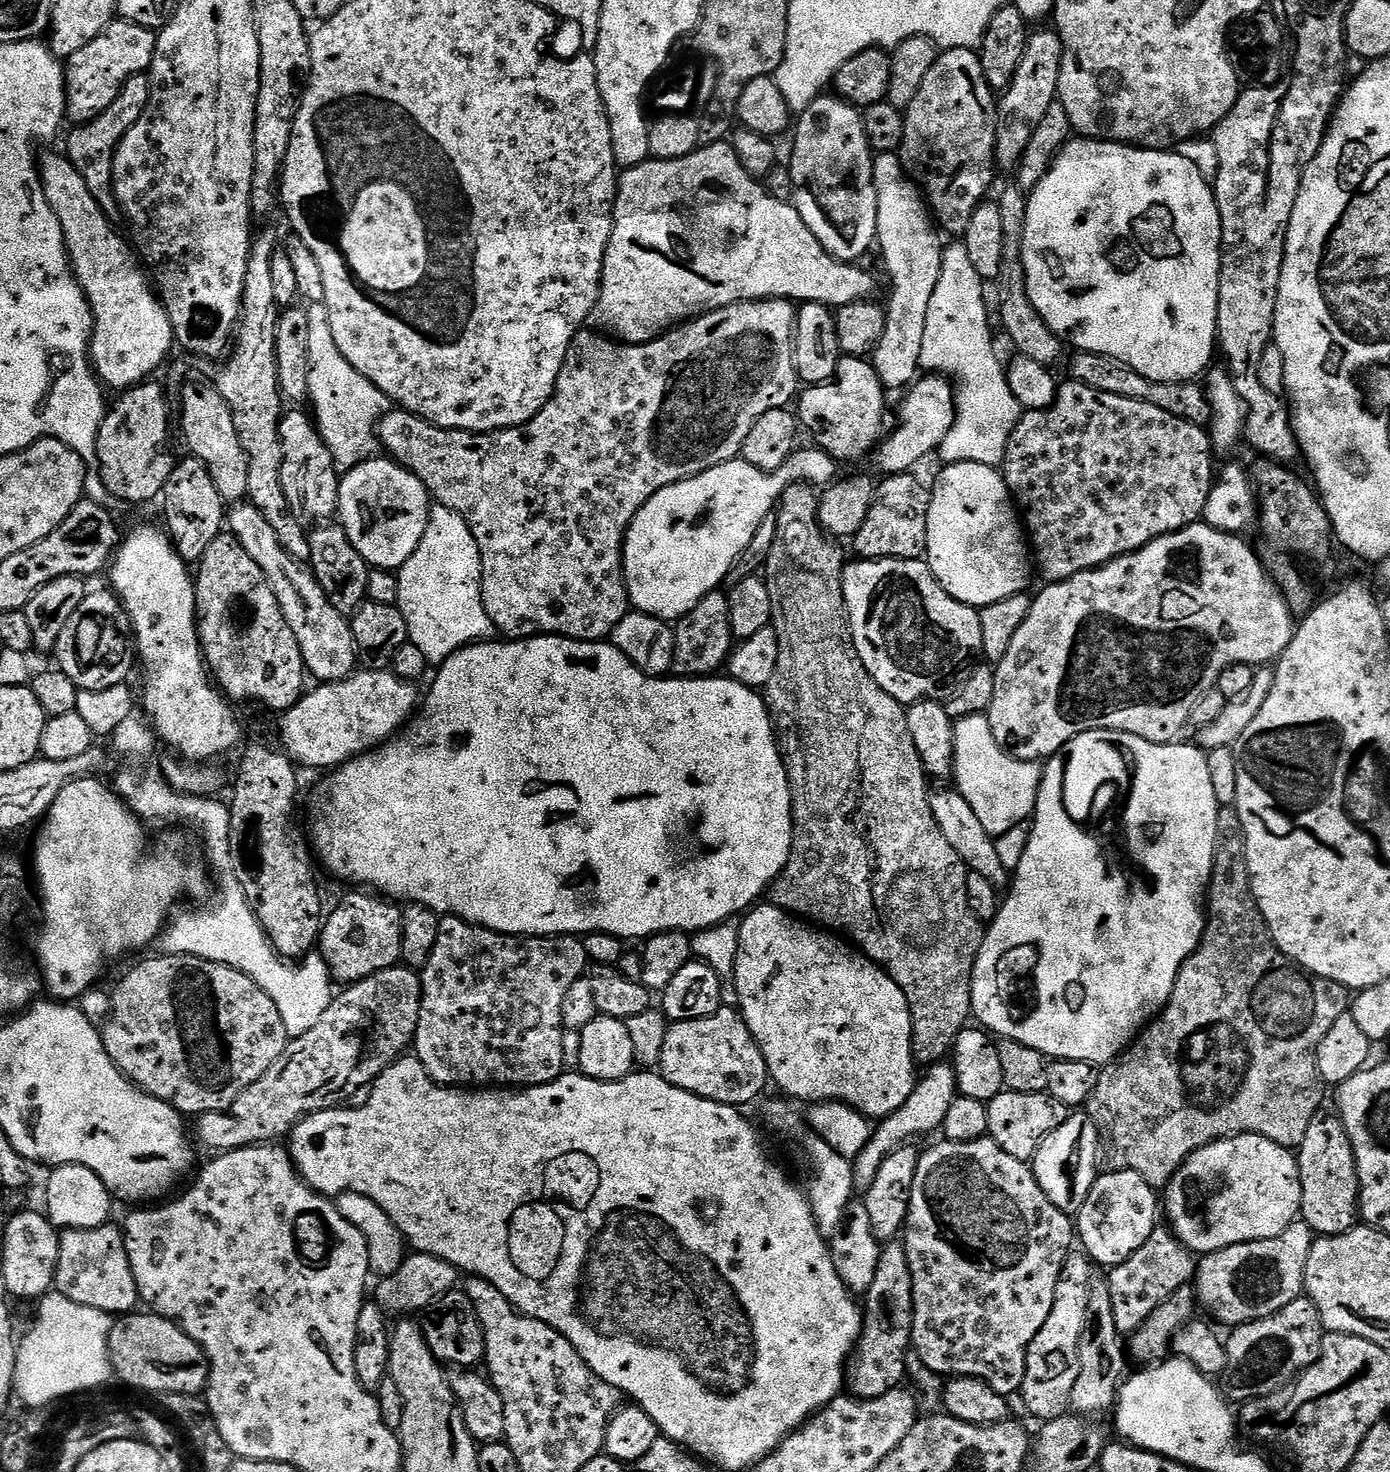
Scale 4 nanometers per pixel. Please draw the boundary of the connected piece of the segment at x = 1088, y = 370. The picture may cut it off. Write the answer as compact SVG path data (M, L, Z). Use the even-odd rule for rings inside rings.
M1080 352L1072 360L1071 379L1082 382L1094 390L1102 390L1106 394L1118 394L1122 398L1134 398L1138 402L1150 402L1150 406L1158 406L1158 410L1166 410L1166 414L1174 414L1174 418L1189 420L1201 426L1212 423L1212 407L1208 401L1208 393L1199 383L1189 382L1154 382L1142 374L1138 374L1130 366L1118 362L1109 356Z

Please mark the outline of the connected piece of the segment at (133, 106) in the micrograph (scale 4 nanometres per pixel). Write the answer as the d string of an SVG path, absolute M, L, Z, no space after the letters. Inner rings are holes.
M141 74L130 77L122 86L118 98L106 106L102 114L94 119L88 120L85 124L75 125L68 136L68 149L66 155L70 163L82 174L86 186L90 186L90 194L94 194L96 201L102 206L104 213L112 218L117 215L118 205L116 195L112 193L112 159L116 153L116 147L122 142L122 138L142 118L144 107L152 97L152 82L147 75Z

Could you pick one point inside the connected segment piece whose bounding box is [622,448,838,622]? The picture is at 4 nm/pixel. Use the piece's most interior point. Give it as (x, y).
(685, 541)

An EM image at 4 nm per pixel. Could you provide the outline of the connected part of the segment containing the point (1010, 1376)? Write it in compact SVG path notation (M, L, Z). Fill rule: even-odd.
M990 1138L974 1142L954 1142L944 1140L932 1149L921 1151L918 1170L914 1174L914 1190L912 1203L908 1206L908 1223L904 1225L902 1239L906 1258L910 1258L910 1274L914 1278L914 1322L912 1323L912 1348L939 1376L955 1378L969 1376L989 1384L999 1396L1012 1398L1024 1387L1026 1378L1026 1358L1030 1342L1042 1330L1046 1318L1050 1318L1050 1310L1054 1310L1054 1290L1058 1290L1058 1282L1062 1274L1062 1266L1073 1251L1074 1220L1069 1213L1058 1210L1050 1198L1038 1186L1036 1176L1025 1161L1010 1158L1002 1146L998 1146Z

